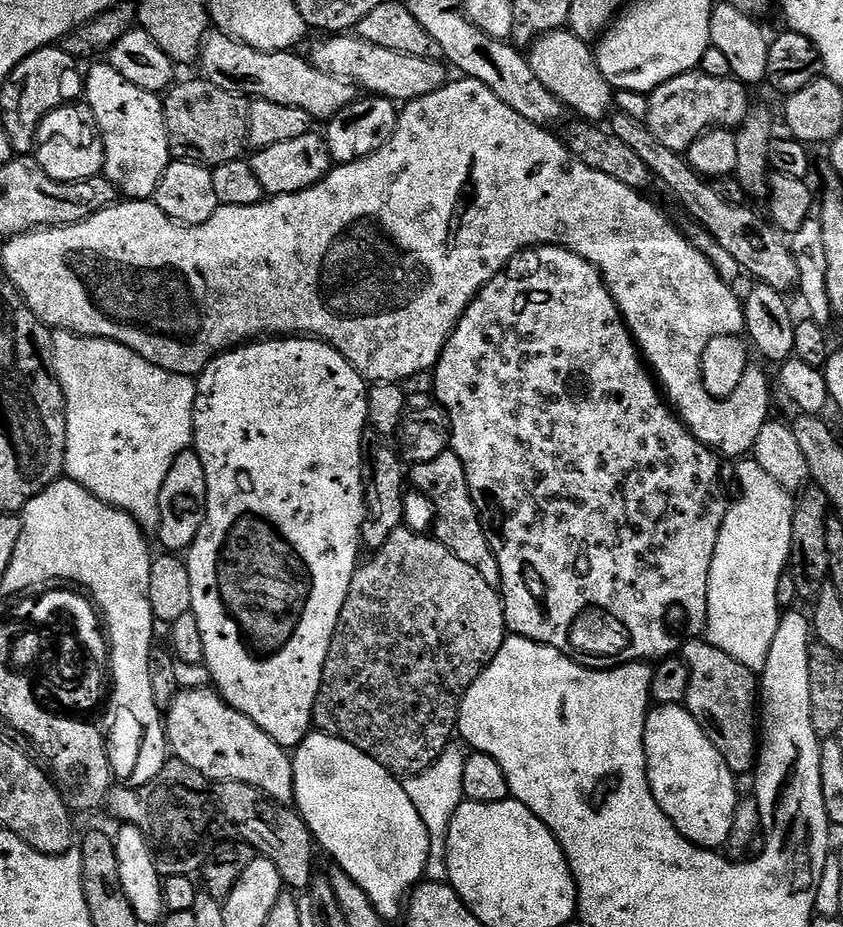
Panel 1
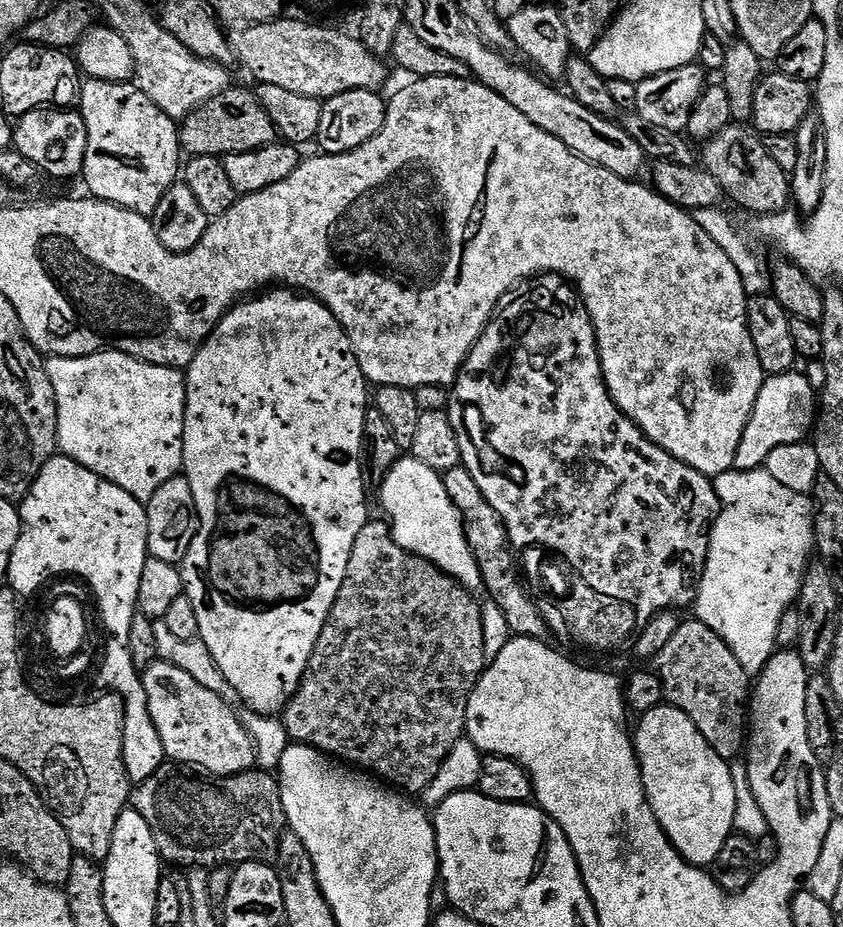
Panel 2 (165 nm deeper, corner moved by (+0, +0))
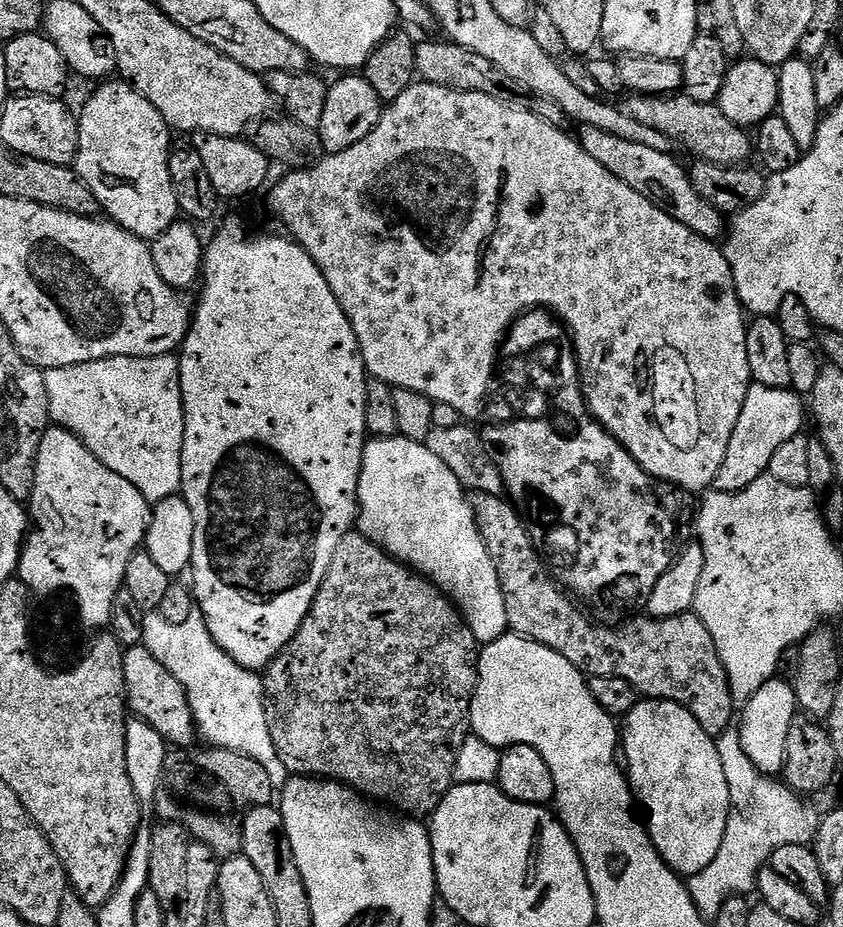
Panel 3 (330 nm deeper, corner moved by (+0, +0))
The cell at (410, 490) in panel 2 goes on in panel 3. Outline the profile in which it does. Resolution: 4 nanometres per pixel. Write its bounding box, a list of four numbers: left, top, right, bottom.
[358,434,507,645]

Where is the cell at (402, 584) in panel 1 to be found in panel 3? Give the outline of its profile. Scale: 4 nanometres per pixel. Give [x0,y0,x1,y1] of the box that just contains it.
[263,531,480,818]

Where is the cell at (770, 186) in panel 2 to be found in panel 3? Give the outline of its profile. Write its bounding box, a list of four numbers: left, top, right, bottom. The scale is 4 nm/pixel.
[622,94,754,166]

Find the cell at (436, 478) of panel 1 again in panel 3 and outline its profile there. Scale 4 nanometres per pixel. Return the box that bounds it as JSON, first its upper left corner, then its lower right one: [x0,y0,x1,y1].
[470,492,734,738]

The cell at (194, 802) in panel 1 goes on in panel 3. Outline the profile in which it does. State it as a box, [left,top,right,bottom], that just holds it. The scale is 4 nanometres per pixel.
[154,746,274,858]

